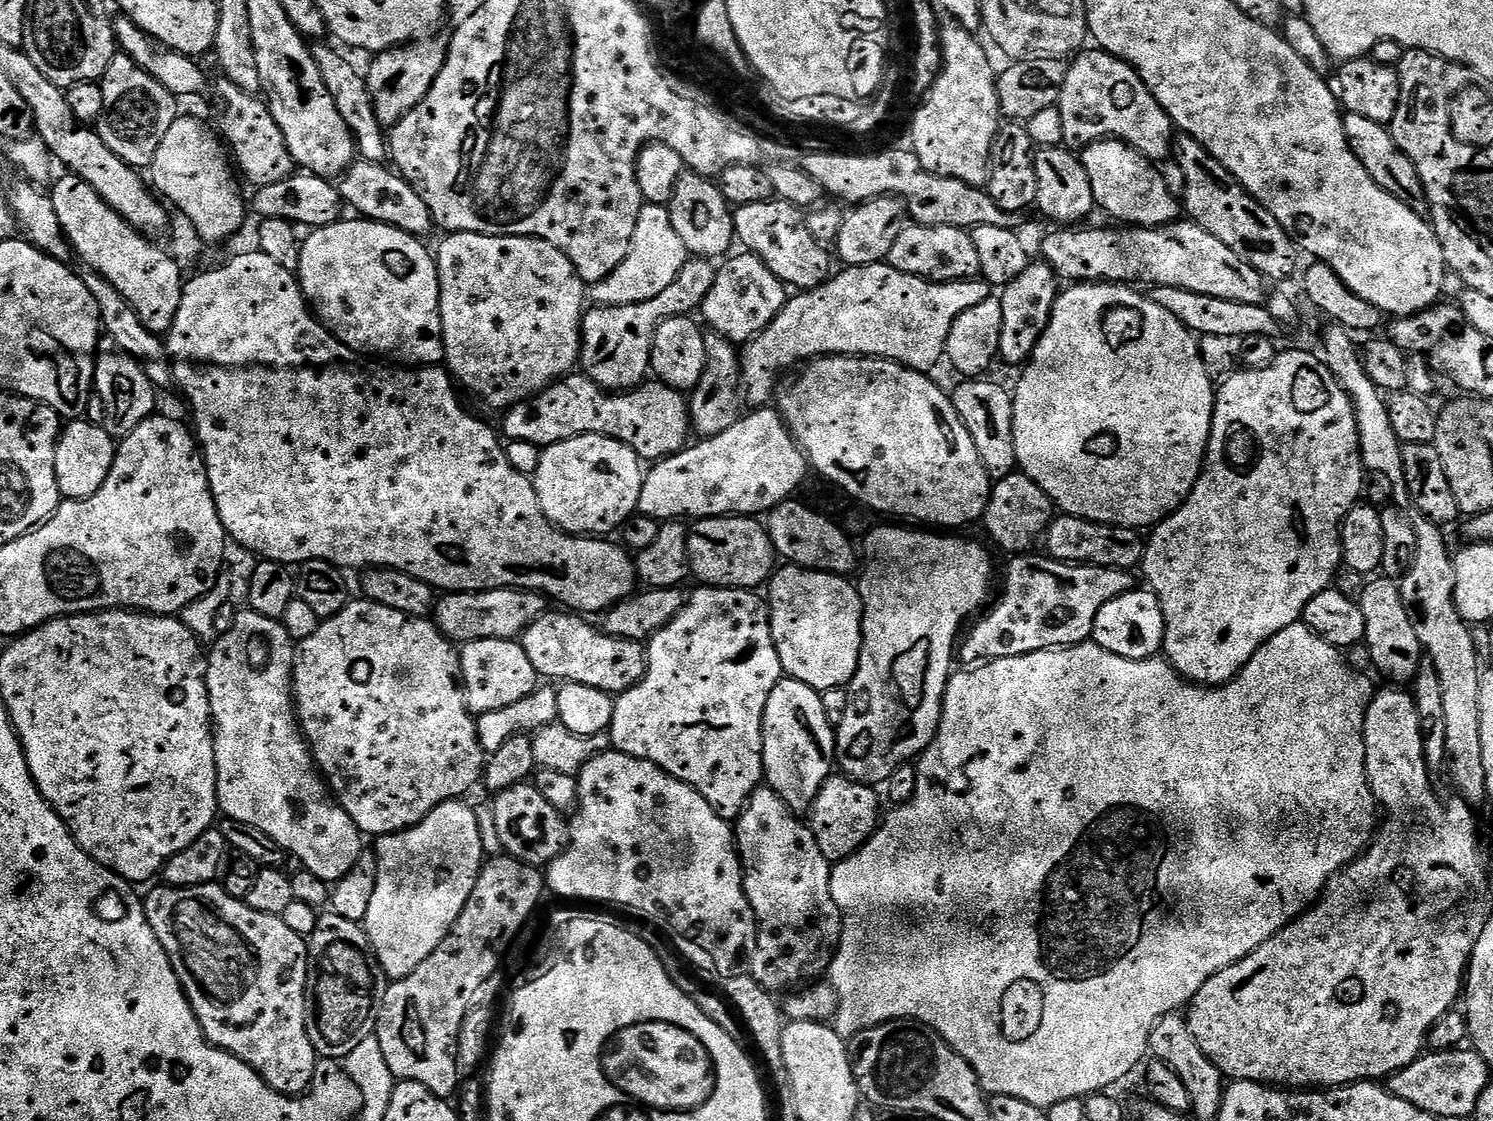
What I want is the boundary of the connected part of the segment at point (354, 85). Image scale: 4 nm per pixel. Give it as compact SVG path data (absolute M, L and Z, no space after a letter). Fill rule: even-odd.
M316 42L311 45L312 57L316 59L318 70L322 74L322 82L326 82L326 90L330 90L330 98L334 98L334 106L338 106L338 114L352 131L356 139L356 151L359 159L369 160L375 164L387 161L390 156L390 140L386 135L385 125L378 122L378 114L372 105L370 90L365 73L360 72L340 52L335 52L328 42Z

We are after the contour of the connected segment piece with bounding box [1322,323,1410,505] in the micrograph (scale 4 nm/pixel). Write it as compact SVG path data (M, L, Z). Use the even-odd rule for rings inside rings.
M1329 323L1328 329L1324 332L1324 352L1322 359L1324 365L1334 374L1336 381L1346 390L1348 397L1352 400L1352 405L1356 411L1356 421L1358 422L1358 434L1360 435L1360 458L1364 462L1364 467L1369 473L1377 472L1380 476L1385 476L1392 483L1392 496L1400 504L1407 505L1410 497L1406 478L1402 470L1402 445L1398 434L1394 434L1394 426L1390 426L1390 414L1388 413L1388 400L1385 393L1380 391L1364 369L1364 357L1361 349L1356 348L1353 333L1341 324Z

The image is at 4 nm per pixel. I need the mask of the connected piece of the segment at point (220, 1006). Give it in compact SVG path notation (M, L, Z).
M219 883L195 884L189 888L159 887L154 889L149 896L145 895L143 897L146 918L158 938L158 942L162 942L162 950L166 950L173 970L178 974L180 985L184 987L184 992L188 995L188 1000L192 1004L192 1009L202 1026L208 1043L222 1049L224 1052L234 1054L242 1062L249 1064L275 1092L280 1092L284 1096L298 1096L307 1092L312 1086L318 1057L314 1046L310 1042L310 1034L308 1033L308 1022L310 1019L310 969L308 966L308 946L305 937L294 934L294 930L290 930L290 926L286 926L283 916L271 916L270 914L262 914L258 910L254 910L245 901L226 894L226 890L221 888Z

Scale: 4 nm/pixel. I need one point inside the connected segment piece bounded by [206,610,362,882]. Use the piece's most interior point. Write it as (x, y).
(265, 774)

